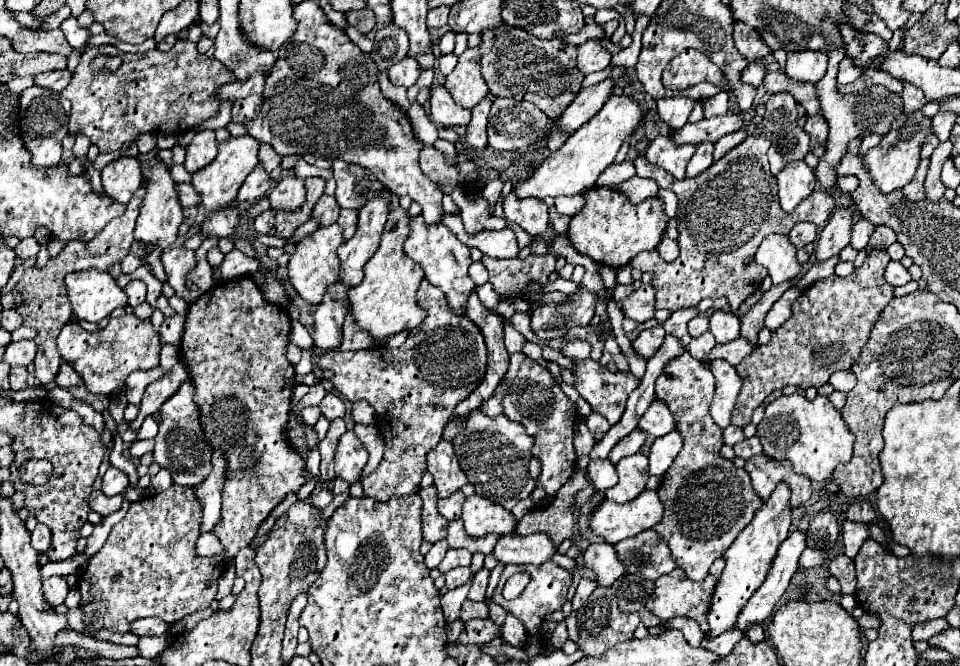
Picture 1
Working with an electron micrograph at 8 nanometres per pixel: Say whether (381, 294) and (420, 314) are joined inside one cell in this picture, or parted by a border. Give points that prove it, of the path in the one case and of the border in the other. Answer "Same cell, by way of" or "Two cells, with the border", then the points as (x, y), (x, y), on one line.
Same cell, by way of (386, 305)

